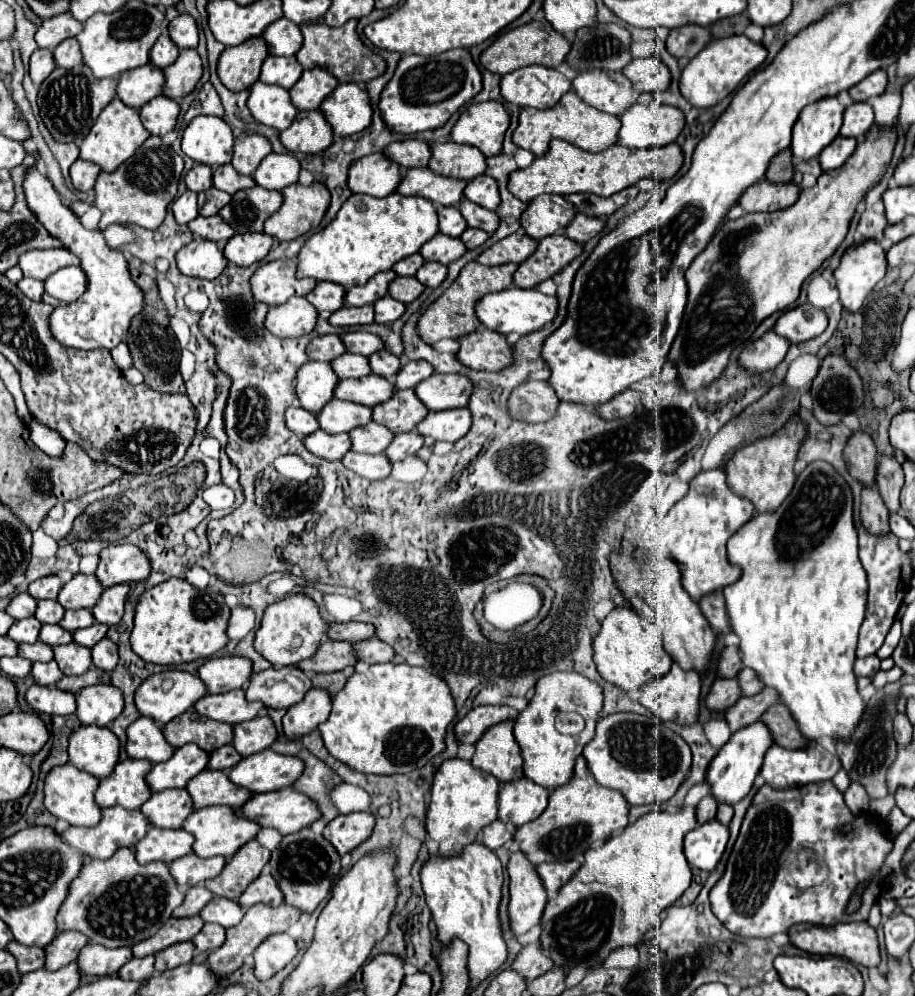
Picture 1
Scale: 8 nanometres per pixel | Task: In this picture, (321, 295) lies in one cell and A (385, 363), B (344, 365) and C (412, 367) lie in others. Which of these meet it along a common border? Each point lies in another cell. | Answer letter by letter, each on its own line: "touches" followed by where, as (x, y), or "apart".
A: apart
B: apart
C: apart

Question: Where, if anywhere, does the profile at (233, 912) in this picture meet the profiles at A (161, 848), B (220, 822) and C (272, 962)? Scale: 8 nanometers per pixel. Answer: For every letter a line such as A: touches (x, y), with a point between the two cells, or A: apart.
A: apart
B: apart
C: apart

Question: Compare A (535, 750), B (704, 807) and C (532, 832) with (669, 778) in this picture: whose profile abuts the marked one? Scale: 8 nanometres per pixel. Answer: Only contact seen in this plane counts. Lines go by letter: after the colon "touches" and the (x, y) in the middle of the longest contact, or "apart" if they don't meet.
A: touches (591, 740)
B: apart
C: touches (604, 785)

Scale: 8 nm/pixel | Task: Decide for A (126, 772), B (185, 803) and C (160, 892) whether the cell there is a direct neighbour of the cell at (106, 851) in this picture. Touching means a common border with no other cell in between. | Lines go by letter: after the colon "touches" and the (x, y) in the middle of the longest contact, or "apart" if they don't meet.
A: touches (121, 807)
B: touches (144, 816)
C: touches (112, 855)

